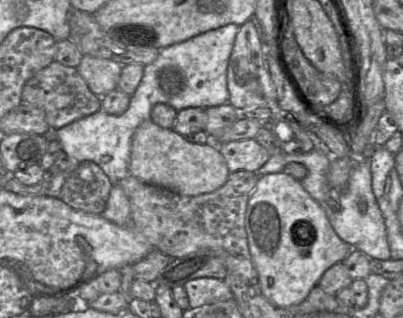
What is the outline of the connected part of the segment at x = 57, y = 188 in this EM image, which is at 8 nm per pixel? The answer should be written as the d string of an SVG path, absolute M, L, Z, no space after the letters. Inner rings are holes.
M228 24L160 49L156 60L145 65L143 77L123 114L111 115L100 109L44 134L48 140L58 140L68 155L68 167L58 175L47 177L46 196L59 198L65 181L84 161L96 163L112 185L117 185L120 180L131 175L129 163L132 136L145 120L151 118L155 104L164 103L180 111L188 107L206 109L229 103L227 67L239 29L240 26L236 24Z

